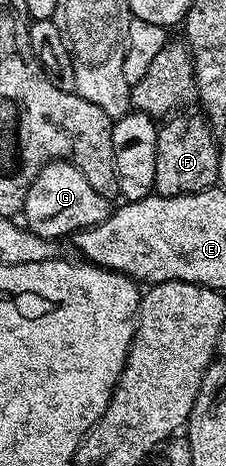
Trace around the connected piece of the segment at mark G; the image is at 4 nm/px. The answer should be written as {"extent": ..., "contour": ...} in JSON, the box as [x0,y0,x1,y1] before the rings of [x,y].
{"extent":[22,160,109,240],"contour":[[[53,160],[41,168],[34,184],[30,184],[22,218],[25,218],[23,221],[27,229],[33,230],[38,236],[60,240],[63,239],[63,234],[72,236],[77,230],[102,224],[108,219],[109,213],[109,199],[90,188],[90,180],[82,176],[82,172],[73,162]]]}

